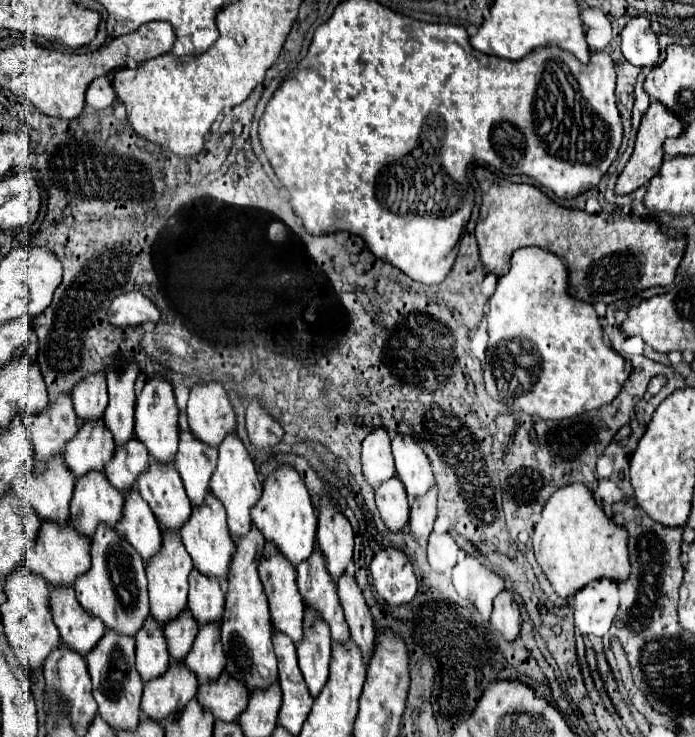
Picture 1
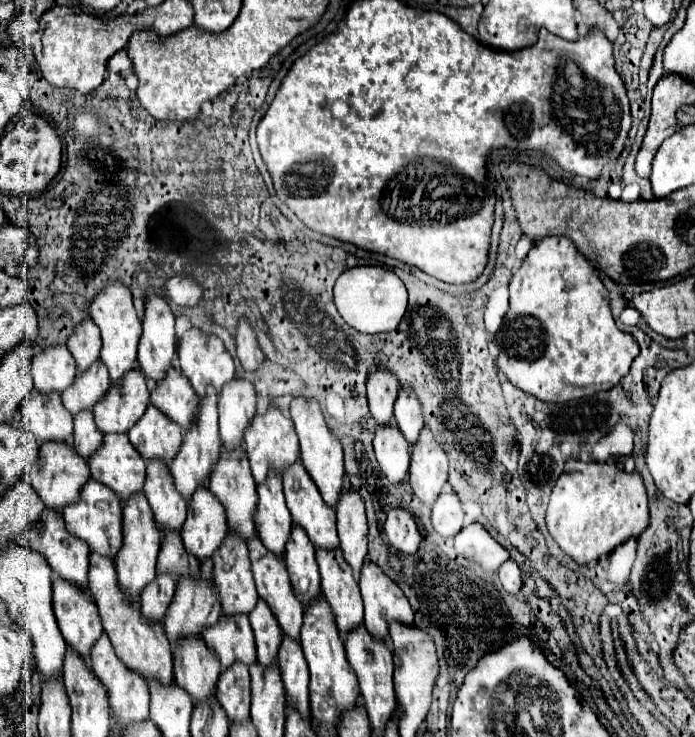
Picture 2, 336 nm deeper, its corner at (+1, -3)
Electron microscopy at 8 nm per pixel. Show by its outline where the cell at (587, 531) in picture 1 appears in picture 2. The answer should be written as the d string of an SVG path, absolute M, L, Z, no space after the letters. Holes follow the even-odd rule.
M568 459L564 473L558 477L546 511L550 535L564 553L576 563L588 565L610 553L630 537L638 537L648 527L648 497L638 471L628 473L618 463L598 463Z

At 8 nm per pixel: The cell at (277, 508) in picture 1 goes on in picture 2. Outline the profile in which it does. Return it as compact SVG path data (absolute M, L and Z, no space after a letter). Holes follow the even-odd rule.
M270 407L266 413L256 413L254 419L248 423L244 431L244 445L246 453L250 457L250 467L256 483L262 483L268 475L268 469L278 469L280 473L290 467L292 463L298 461L300 457L300 447L298 447L298 437L294 431L294 423L290 417L286 417L280 409Z

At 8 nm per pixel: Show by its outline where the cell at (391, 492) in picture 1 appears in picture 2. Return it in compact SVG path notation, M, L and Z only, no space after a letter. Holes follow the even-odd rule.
M396 423L376 427L374 451L386 477L394 483L404 481L410 463L410 445Z

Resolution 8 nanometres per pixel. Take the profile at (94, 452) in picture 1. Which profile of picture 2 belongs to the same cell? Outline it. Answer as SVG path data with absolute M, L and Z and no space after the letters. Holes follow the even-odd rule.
M96 359L84 373L78 373L74 383L62 393L62 403L72 415L76 415L82 409L92 409L110 385L108 369L100 359Z

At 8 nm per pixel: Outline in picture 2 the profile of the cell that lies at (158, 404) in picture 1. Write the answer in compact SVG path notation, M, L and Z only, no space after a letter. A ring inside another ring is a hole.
M150 291L146 295L146 309L142 319L142 335L138 341L138 363L144 375L152 381L160 381L172 367L172 355L176 351L174 313L168 301Z

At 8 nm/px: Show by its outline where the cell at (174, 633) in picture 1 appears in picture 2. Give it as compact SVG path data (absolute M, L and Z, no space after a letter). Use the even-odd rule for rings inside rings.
M164 531L156 571L172 573L176 577L182 577L182 575L198 577L198 559L184 549L180 531Z

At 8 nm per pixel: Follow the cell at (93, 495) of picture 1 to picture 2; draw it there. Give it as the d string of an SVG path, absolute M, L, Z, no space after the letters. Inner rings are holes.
M80 411L74 415L74 439L72 439L74 449L88 459L100 445L102 445L102 433L98 431L94 423L92 411Z

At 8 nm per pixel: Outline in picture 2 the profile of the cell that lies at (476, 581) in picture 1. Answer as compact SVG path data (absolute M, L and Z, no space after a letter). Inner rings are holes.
M480 523L462 527L456 535L456 549L490 573L498 571L498 567L510 557L508 551Z

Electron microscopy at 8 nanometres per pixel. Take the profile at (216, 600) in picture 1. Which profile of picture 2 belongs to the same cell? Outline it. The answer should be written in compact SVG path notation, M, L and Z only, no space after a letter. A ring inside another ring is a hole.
M200 485L188 503L188 517L182 525L186 551L198 559L210 557L226 537L226 531L224 505L208 491L208 485Z

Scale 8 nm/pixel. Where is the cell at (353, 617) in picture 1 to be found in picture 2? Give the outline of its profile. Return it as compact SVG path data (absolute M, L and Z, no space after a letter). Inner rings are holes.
M342 489L338 505L338 537L340 537L340 549L344 551L346 561L354 569L356 575L360 575L360 569L366 561L366 537L368 537L368 521L366 521L366 509L364 499L358 491Z

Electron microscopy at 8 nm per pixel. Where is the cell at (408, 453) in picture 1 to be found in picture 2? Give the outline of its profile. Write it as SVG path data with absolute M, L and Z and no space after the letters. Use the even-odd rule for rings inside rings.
M400 389L398 399L394 403L394 417L396 417L400 431L408 439L408 443L416 443L420 427L424 425L424 419L422 419L420 401L418 401L414 391Z

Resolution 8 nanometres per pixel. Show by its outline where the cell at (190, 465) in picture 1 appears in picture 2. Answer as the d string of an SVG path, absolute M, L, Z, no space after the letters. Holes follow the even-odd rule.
M178 367L168 369L164 379L156 383L150 401L170 419L180 423L184 431L190 427L190 421L194 419L198 407L198 395L188 383L188 377L184 377Z

